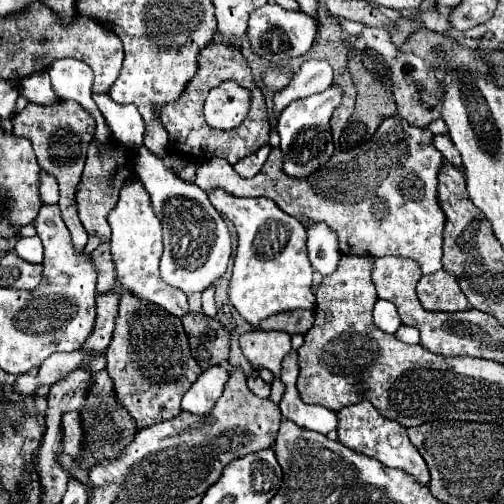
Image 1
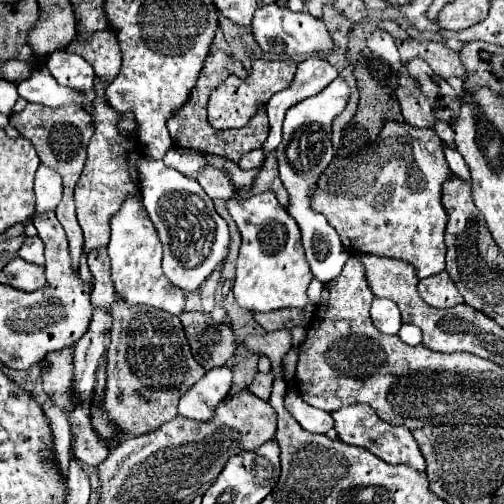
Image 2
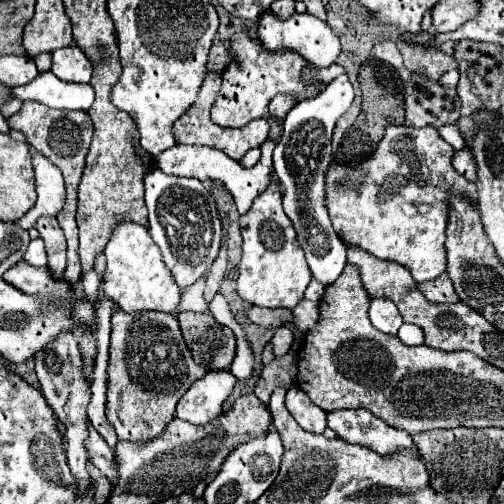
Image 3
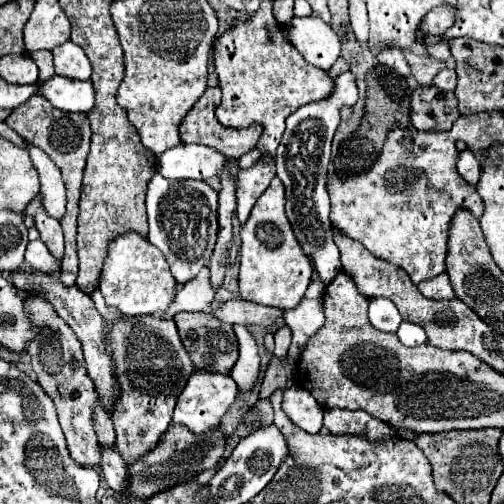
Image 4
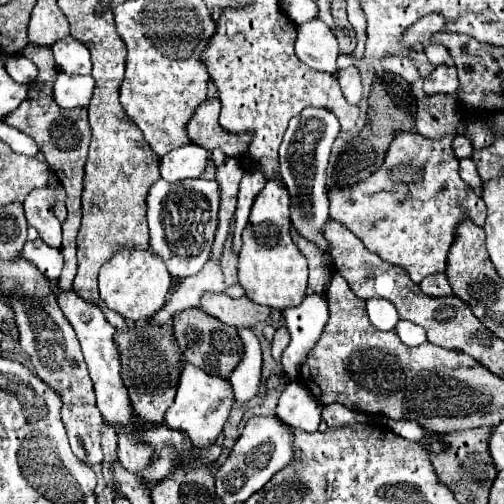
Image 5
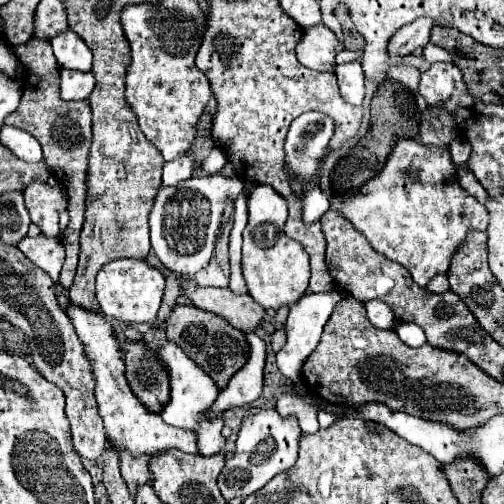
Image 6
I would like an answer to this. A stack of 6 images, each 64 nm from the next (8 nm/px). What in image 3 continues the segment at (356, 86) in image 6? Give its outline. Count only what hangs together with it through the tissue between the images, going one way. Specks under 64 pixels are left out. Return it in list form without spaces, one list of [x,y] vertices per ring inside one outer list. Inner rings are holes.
[[[340,74],[328,86],[320,90],[320,96],[306,98],[298,102],[284,120],[284,132],[276,146],[276,174],[282,182],[284,192],[284,212],[292,220],[298,242],[306,254],[312,276],[322,284],[332,284],[346,266],[346,244],[334,232],[328,212],[324,208],[324,174],[332,158],[332,130],[334,126],[322,126],[322,116],[326,122],[336,122],[352,104],[354,88],[346,74]]]

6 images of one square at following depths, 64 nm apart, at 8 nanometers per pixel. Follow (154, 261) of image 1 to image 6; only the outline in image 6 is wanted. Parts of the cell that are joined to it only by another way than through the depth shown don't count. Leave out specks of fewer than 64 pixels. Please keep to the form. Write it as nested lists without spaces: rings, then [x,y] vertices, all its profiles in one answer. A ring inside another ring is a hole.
[[[118,258],[102,266],[96,276],[96,296],[100,302],[100,310],[108,318],[120,318],[130,324],[150,322],[156,318],[162,296],[166,288],[166,276],[150,266],[146,258]]]

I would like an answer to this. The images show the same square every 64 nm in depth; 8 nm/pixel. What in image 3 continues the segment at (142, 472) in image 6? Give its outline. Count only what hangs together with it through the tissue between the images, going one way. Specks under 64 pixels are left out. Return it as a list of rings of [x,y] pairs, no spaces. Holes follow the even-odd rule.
[[[114,310],[112,314],[112,340],[110,340],[110,360],[108,360],[108,400],[106,416],[116,428],[120,440],[134,440],[136,444],[148,442],[154,436],[160,436],[166,424],[174,418],[174,408],[184,392],[204,376],[206,370],[192,360],[188,346],[184,344],[178,318],[164,312],[124,312]]]

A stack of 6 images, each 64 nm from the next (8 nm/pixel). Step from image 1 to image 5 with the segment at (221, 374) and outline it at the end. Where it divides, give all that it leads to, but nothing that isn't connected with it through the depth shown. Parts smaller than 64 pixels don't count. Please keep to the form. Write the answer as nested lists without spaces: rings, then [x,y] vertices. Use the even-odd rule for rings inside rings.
[[[186,362],[182,376],[180,376],[174,406],[166,412],[166,424],[174,430],[186,432],[186,436],[192,440],[194,446],[208,448],[222,432],[222,426],[232,410],[232,404],[234,404],[232,386],[228,380],[212,376],[212,374],[204,374],[200,368],[190,366]]]

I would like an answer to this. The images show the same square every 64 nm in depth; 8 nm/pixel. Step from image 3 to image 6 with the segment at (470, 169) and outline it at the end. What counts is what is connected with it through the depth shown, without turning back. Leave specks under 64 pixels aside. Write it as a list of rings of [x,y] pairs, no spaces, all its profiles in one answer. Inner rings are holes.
[[[462,164],[462,166],[460,166],[460,170],[458,170],[458,180],[460,180],[462,188],[466,188],[472,196],[478,198],[480,204],[486,202],[488,192],[486,192],[478,182],[476,182],[476,176],[472,176],[472,170],[468,168],[468,164]]]

